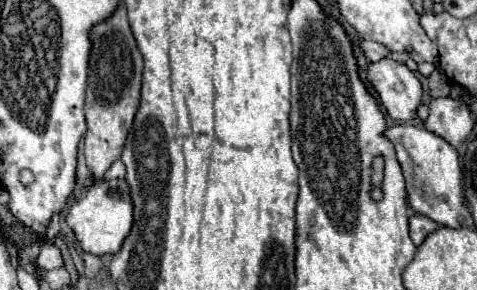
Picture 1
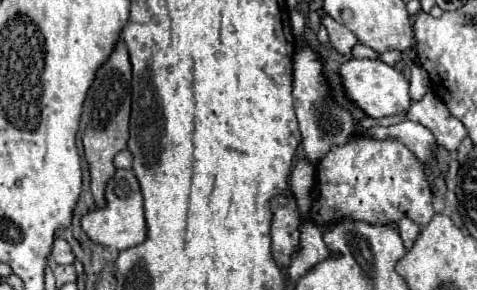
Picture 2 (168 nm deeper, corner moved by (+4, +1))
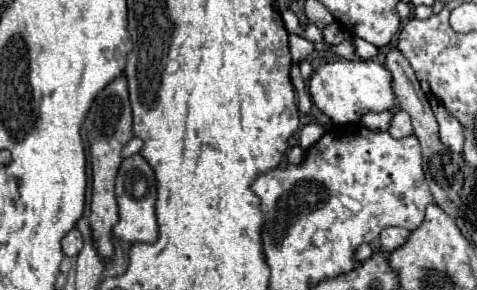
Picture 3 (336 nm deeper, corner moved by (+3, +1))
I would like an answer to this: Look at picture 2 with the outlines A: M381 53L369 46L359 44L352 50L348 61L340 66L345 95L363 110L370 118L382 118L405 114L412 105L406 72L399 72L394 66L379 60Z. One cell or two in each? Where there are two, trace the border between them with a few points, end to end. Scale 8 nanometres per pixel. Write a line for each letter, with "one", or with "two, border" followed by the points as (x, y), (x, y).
A: two, border (351, 57), (365, 58), (378, 59)

